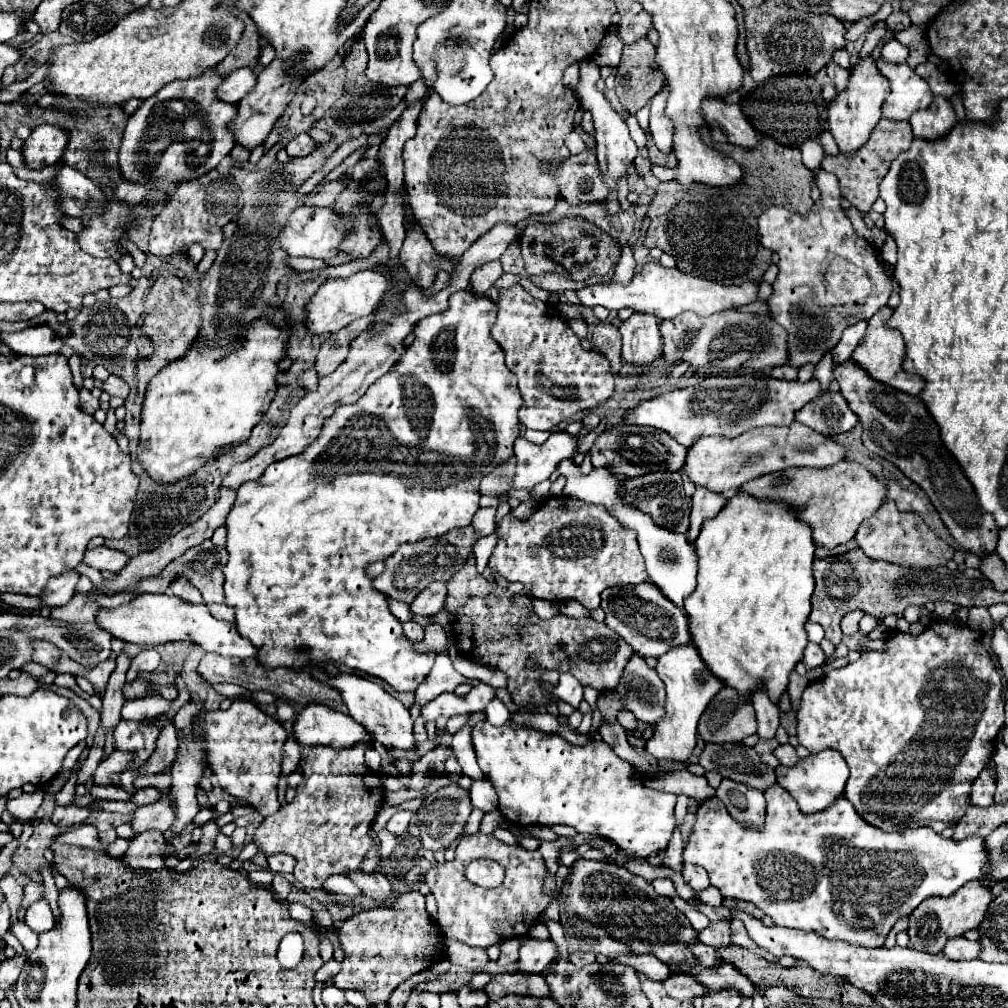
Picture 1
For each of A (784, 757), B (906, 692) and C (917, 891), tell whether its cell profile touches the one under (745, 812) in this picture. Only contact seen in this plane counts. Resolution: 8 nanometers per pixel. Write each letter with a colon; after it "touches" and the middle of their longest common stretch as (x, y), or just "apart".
A: apart
B: apart
C: touches (736, 818)

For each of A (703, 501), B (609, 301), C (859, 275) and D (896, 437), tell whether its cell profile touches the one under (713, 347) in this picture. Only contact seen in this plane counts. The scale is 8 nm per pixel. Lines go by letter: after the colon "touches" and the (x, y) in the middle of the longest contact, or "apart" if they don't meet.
A: apart
B: touches (699, 315)
C: touches (787, 334)
D: apart

